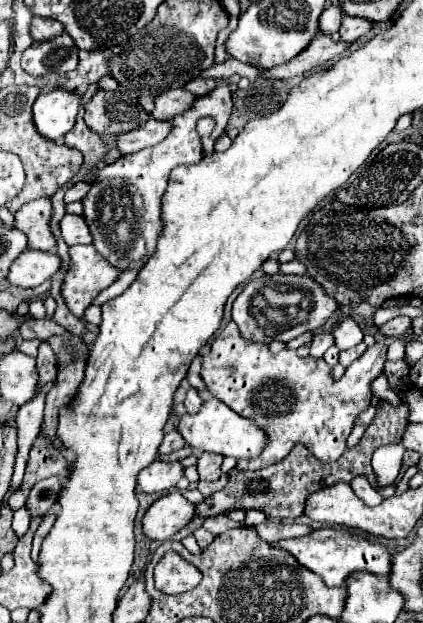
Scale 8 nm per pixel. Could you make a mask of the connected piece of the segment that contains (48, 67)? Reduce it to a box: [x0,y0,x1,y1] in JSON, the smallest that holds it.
[22,32,78,76]

